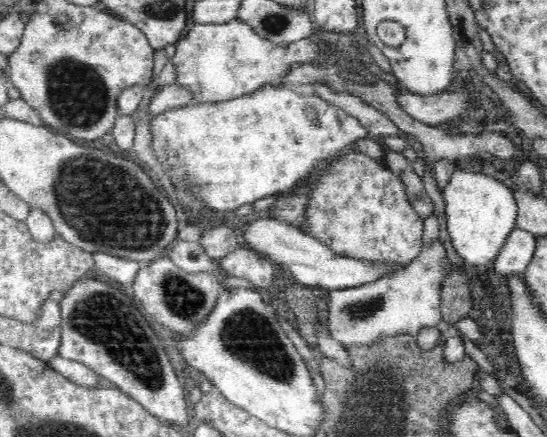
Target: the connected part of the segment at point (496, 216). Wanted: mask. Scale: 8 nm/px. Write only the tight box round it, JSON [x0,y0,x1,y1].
[442,168,518,265]

